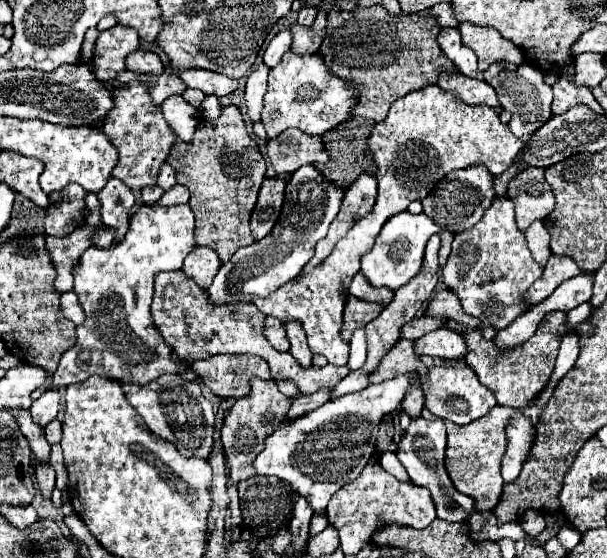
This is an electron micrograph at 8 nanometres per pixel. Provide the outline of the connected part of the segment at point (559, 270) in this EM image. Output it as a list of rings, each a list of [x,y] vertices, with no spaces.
[[[551,255],[543,275],[529,287],[529,291],[525,293],[525,301],[529,305],[537,305],[539,301],[547,299],[563,281],[577,277],[579,273],[589,273],[585,269],[581,269],[573,259],[563,257],[563,255]]]

